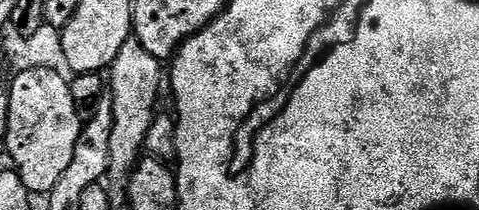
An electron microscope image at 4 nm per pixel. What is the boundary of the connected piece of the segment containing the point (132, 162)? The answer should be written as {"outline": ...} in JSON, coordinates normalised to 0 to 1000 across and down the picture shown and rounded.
{"outline":[[[282,186],[267,190],[255,243],[246,243],[246,281],[238,281],[230,333],[230,457],[238,548],[238,624],[230,624],[232,857],[265,867],[271,810],[294,762],[296,714],[307,681],[307,629],[330,543],[326,457],[334,443],[334,310],[336,276],[313,262],[313,243],[305,243],[305,224],[296,224]]]}

